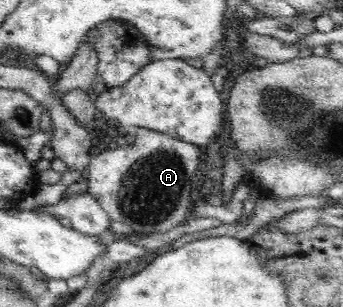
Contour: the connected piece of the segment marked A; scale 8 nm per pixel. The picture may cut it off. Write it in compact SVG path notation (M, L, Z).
M146 128L132 130L129 137L118 137L108 151L96 151L88 169L88 194L94 196L110 219L130 225L139 235L166 233L186 220L191 208L192 179L199 169L199 147Z

